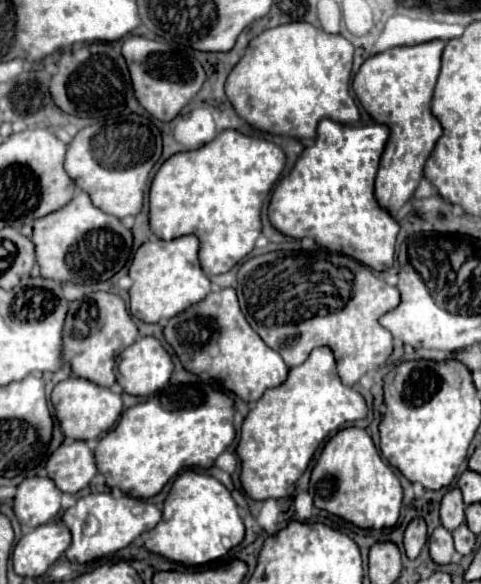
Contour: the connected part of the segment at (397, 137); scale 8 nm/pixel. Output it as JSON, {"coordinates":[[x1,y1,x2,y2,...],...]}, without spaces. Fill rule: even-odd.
{"coordinates":[[432,40,412,48,392,48,380,52,362,64,352,82,358,100,372,120,390,128,390,138,376,174,374,194,378,206,392,216,396,216,396,212,412,198,422,178,424,164,436,140,442,136,442,126,432,116,430,102,440,72,444,44,444,40]]}

